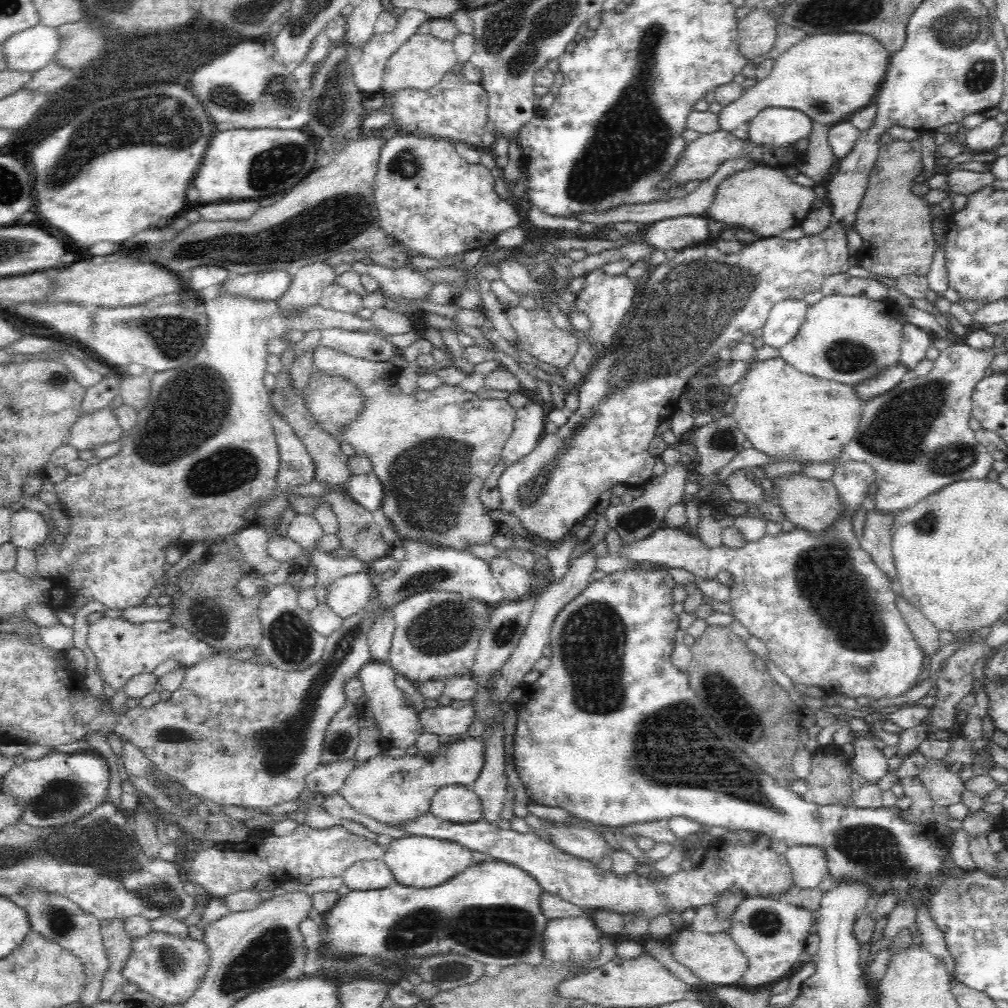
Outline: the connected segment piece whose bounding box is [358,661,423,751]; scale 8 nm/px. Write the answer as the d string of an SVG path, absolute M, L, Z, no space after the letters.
M380 662L366 663L359 672L358 679L362 683L364 696L368 700L368 707L372 712L372 719L380 733L380 741L385 746L393 746L406 750L410 746L414 746L416 738L423 733L419 721L419 714L414 707L410 705L410 701L405 694L394 685L395 672L389 663L382 664Z

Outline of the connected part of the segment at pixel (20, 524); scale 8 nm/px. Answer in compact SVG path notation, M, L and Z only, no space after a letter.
M23 508L12 514L10 543L32 551L48 537L47 529L42 514Z

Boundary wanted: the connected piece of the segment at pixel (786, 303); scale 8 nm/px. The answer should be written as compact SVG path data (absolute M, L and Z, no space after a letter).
M796 299L781 300L774 304L761 328L763 344L779 349L794 338L805 320L807 306L804 300Z

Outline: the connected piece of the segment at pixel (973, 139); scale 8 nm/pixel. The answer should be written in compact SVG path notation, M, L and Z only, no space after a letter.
M994 112L984 113L983 121L978 125L964 134L964 144L968 147L968 152L990 152L1002 144L1007 124L998 122Z

